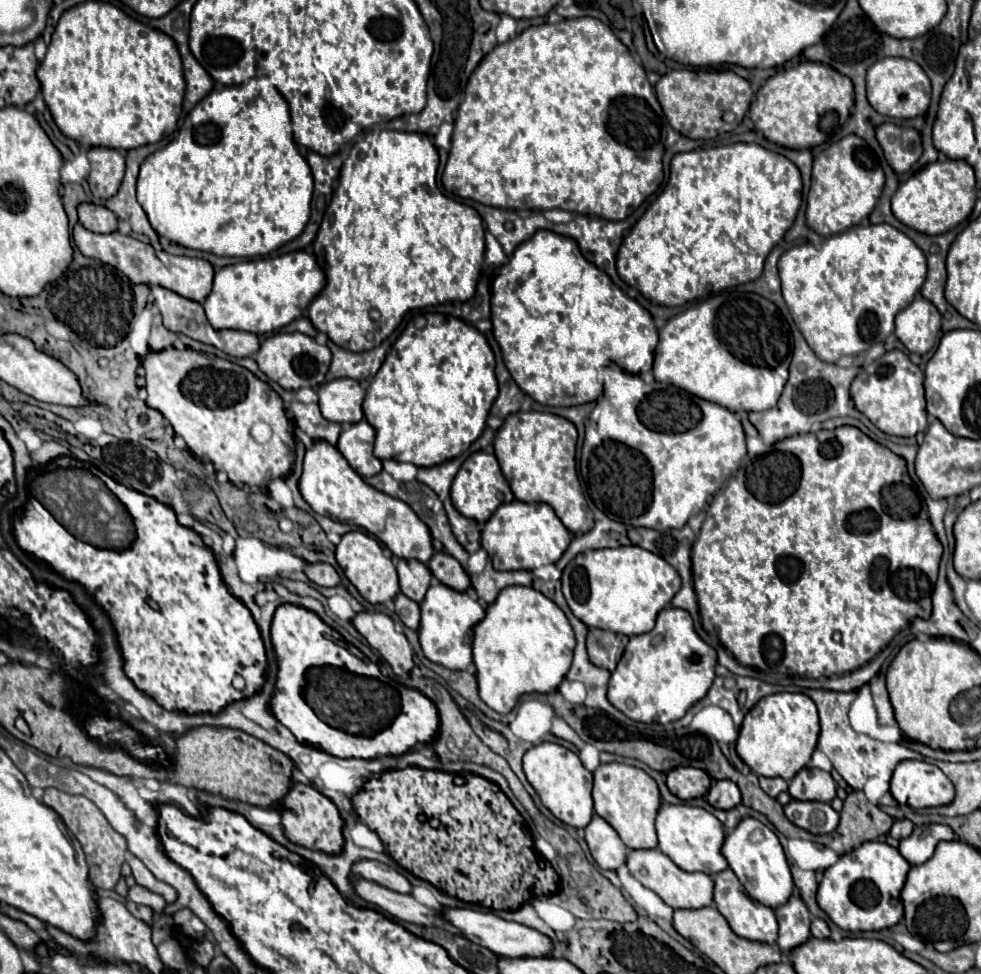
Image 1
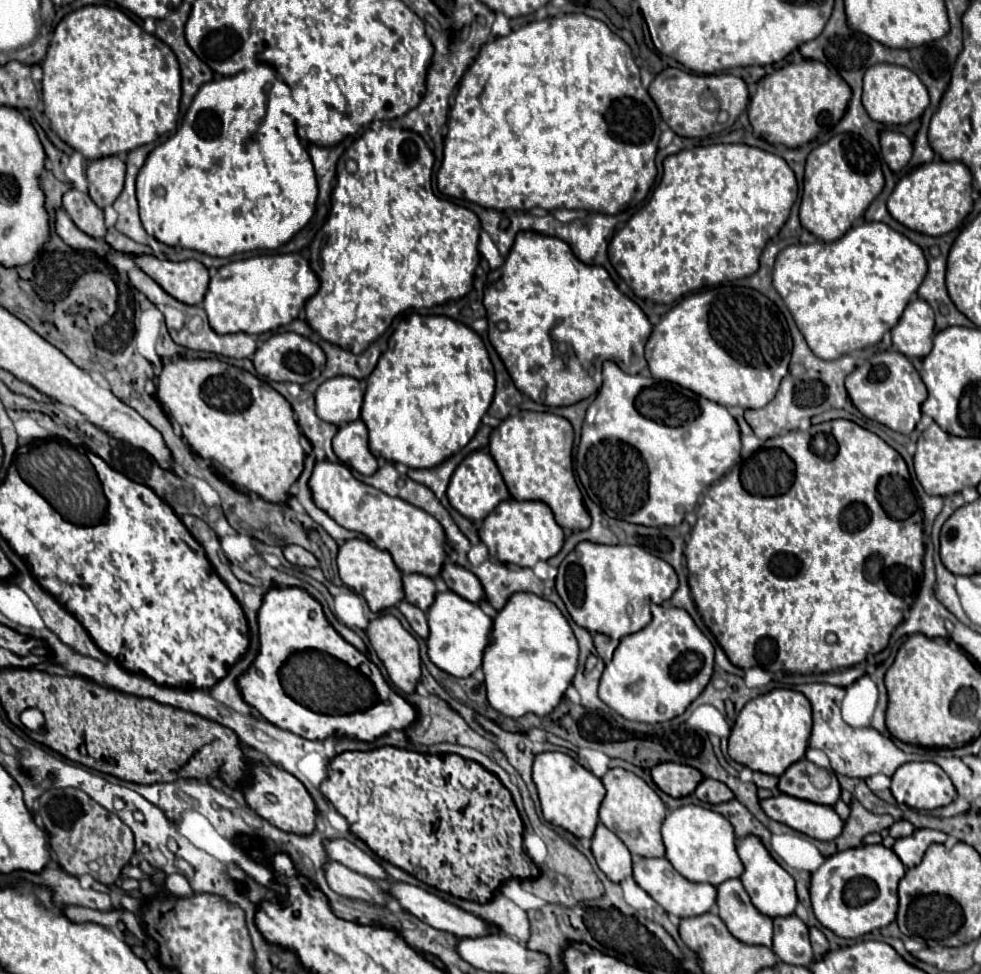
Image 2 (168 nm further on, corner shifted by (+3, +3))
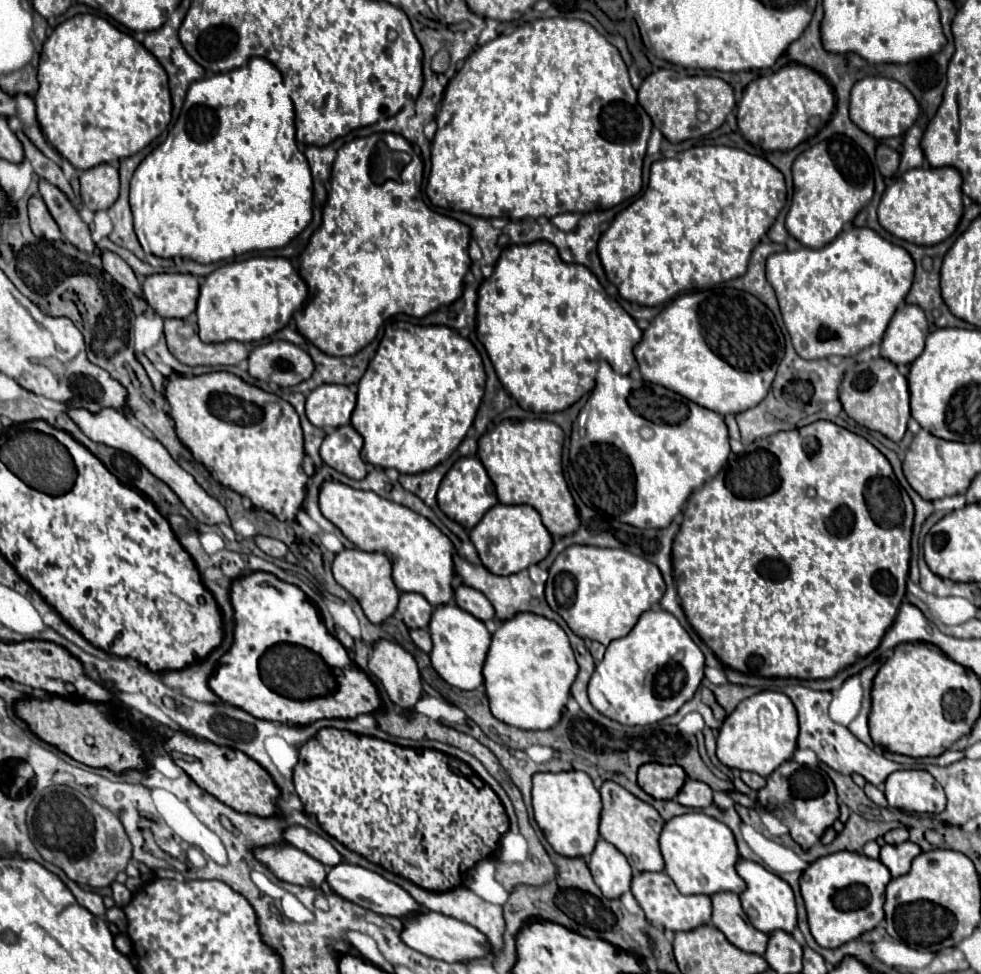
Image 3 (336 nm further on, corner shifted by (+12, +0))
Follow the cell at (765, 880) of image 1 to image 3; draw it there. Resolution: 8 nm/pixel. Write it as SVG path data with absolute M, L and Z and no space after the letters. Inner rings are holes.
M740 858L736 862L736 872L746 882L746 890L740 892L740 902L748 920L754 924L754 928L758 928L764 934L770 934L774 930L792 932L796 926L796 904L794 904L792 888L778 874L766 870L764 866L752 860Z

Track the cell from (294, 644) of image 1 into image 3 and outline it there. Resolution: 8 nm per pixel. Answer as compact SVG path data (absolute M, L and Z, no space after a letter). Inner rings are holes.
M254 572L242 576L242 580L234 580L230 598L236 618L234 644L220 658L220 666L208 682L224 702L242 708L260 720L288 722L296 726L308 726L322 718L352 720L360 714L382 710L382 700L372 680L352 664L344 646L326 630L316 606L298 586L278 580L274 574Z

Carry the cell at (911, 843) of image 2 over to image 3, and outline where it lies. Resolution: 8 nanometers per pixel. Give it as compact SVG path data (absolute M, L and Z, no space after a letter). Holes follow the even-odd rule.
M902 842L902 844L886 844L880 850L880 862L892 872L892 876L902 876L910 870L912 860L922 852L922 848L914 842Z

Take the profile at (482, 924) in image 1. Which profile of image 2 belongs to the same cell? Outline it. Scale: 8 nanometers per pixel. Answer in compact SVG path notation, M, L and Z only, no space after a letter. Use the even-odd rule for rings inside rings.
M389 881L387 895L395 899L401 905L401 909L415 915L423 923L441 931L449 931L455 937L485 935L485 931L497 931L489 927L489 923L481 923L481 919L473 919L473 915L469 915L467 911L453 907L453 903L447 903L441 897L427 893L425 889L409 883Z

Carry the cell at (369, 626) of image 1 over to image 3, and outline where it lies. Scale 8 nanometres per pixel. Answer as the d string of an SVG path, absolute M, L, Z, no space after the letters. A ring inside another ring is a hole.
M380 638L372 644L368 660L370 672L382 682L390 700L402 710L412 710L422 696L416 660L396 640Z

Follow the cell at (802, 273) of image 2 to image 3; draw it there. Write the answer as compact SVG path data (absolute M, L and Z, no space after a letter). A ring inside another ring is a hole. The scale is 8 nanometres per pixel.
M850 228L840 232L834 242L820 250L800 248L794 252L776 252L766 260L766 278L776 290L784 324L790 332L792 344L802 358L828 358L828 356L856 356L860 350L880 344L898 304L906 298L912 286L912 256L874 230Z

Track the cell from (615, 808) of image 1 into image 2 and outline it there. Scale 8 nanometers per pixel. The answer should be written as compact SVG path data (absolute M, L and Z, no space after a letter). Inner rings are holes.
M609 769L607 775L601 779L607 795L601 803L599 817L601 823L611 829L633 855L641 857L663 857L665 845L661 839L661 823L667 815L665 803L659 799L659 795L637 775L625 771L625 769Z

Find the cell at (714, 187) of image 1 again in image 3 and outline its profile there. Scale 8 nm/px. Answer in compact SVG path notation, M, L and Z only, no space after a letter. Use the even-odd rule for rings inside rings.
M696 146L678 152L674 158L662 158L662 160L658 160L658 162L652 164L652 168L650 168L650 182L648 182L646 192L640 198L636 198L628 208L624 208L614 218L614 222L610 224L610 228L602 234L602 238L599 239L597 244L599 258L602 260L602 256L604 256L604 264L602 266L606 270L606 276L618 288L618 292L620 292L622 298L626 298L630 302L638 302L642 306L658 306L658 304L664 304L664 302L672 300L678 294L706 290L706 288L712 288L712 286L716 286L720 282L740 278L746 272L746 268L748 268L748 260L750 260L750 254L752 254L754 246L770 230L770 226L774 224L774 220L776 220L778 212L784 208L784 204L786 204L784 176L766 158L748 154L748 152L740 150L740 148L728 146Z

